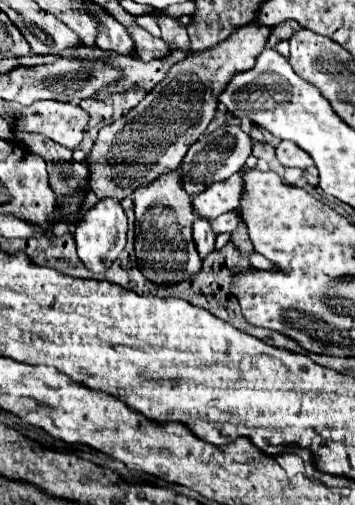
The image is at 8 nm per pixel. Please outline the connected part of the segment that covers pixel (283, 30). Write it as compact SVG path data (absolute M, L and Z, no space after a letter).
M284 21L280 25L276 25L272 29L272 35L268 39L268 45L270 47L276 47L280 41L290 41L292 33L296 33L300 29L300 25L296 25L296 21Z

